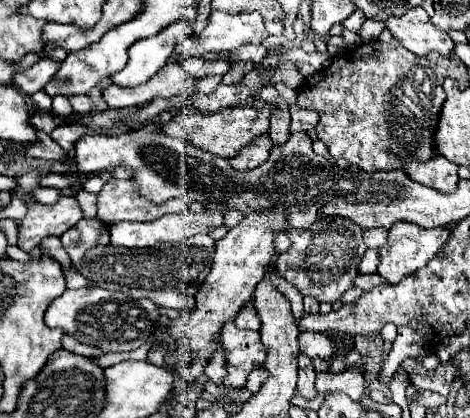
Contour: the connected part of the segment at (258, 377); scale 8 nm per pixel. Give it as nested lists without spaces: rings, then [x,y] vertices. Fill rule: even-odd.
[[[256,368],[256,370],[250,372],[250,376],[248,376],[248,380],[246,380],[246,388],[248,388],[252,394],[256,394],[256,390],[258,390],[266,380],[268,380],[268,372],[266,372],[264,368]]]

